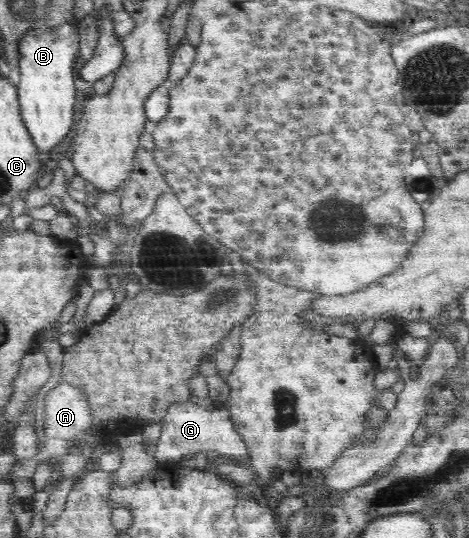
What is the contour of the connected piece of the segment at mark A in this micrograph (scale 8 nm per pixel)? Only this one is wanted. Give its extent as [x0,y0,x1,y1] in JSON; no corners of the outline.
[43,381,91,440]

